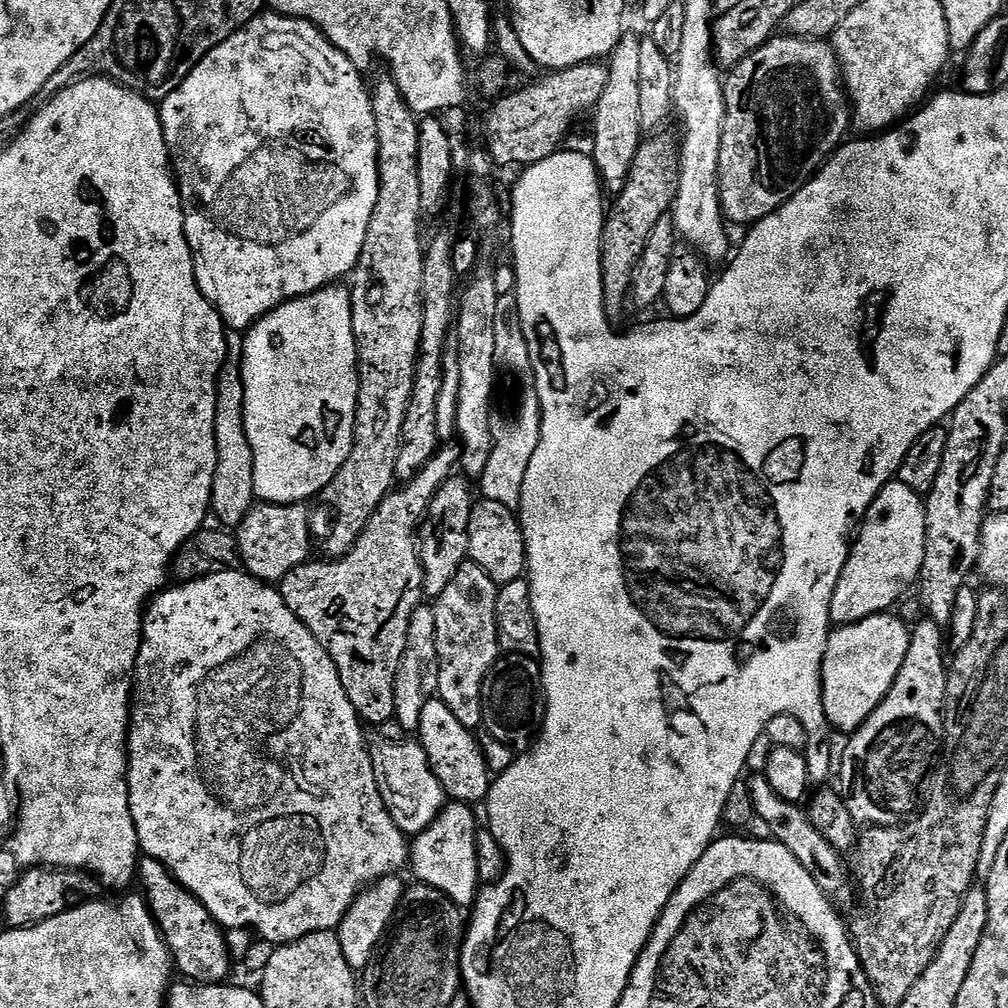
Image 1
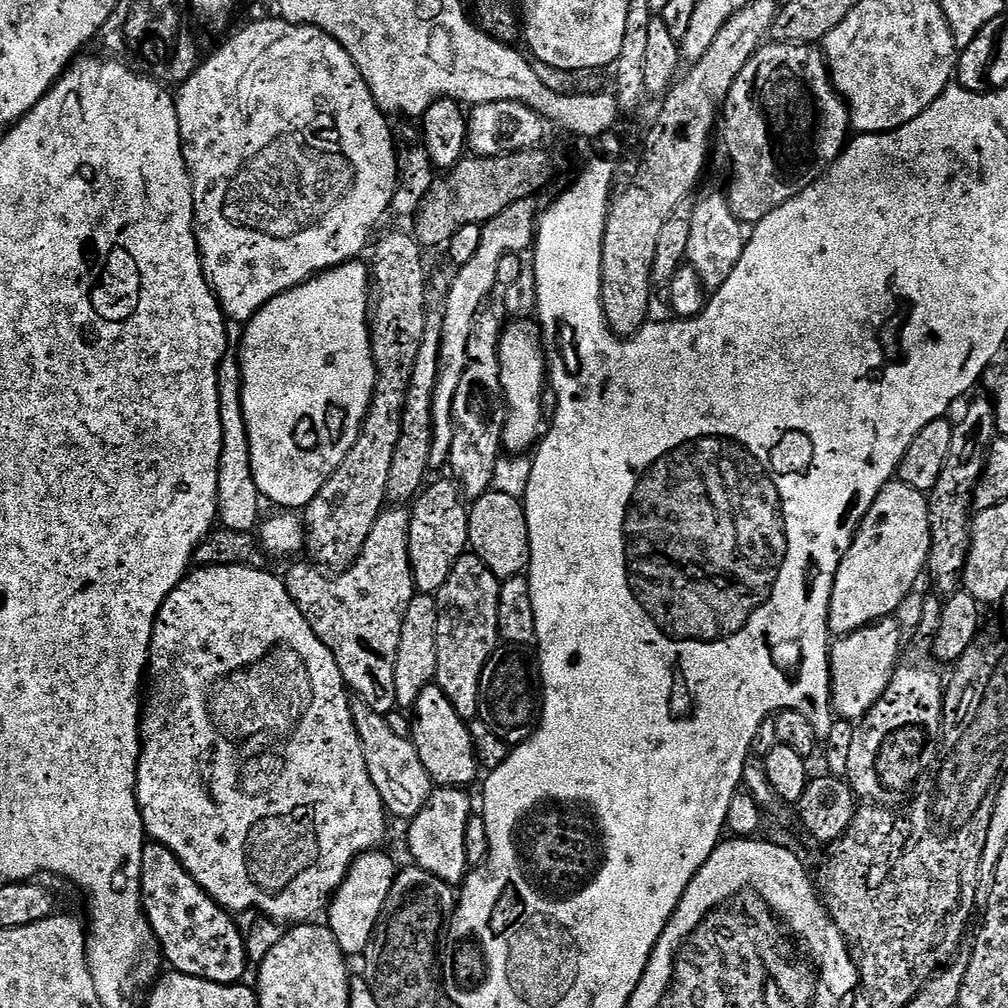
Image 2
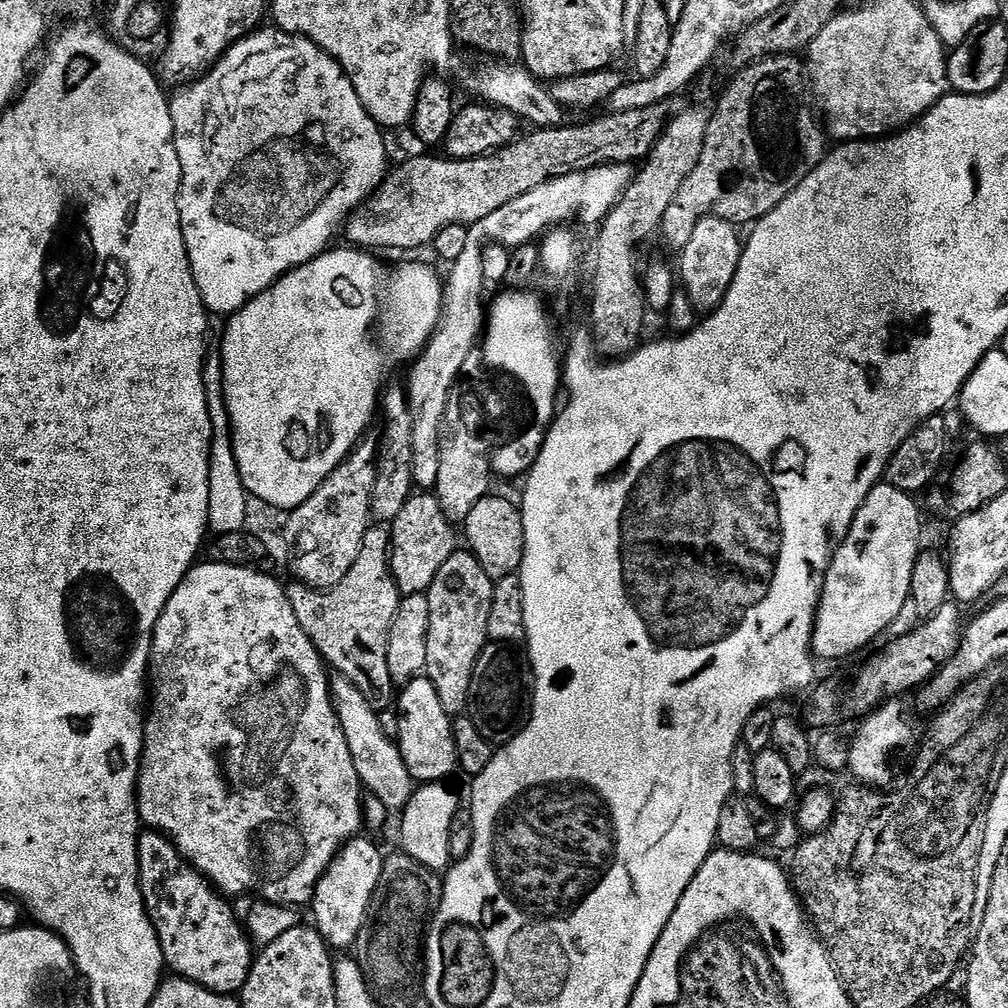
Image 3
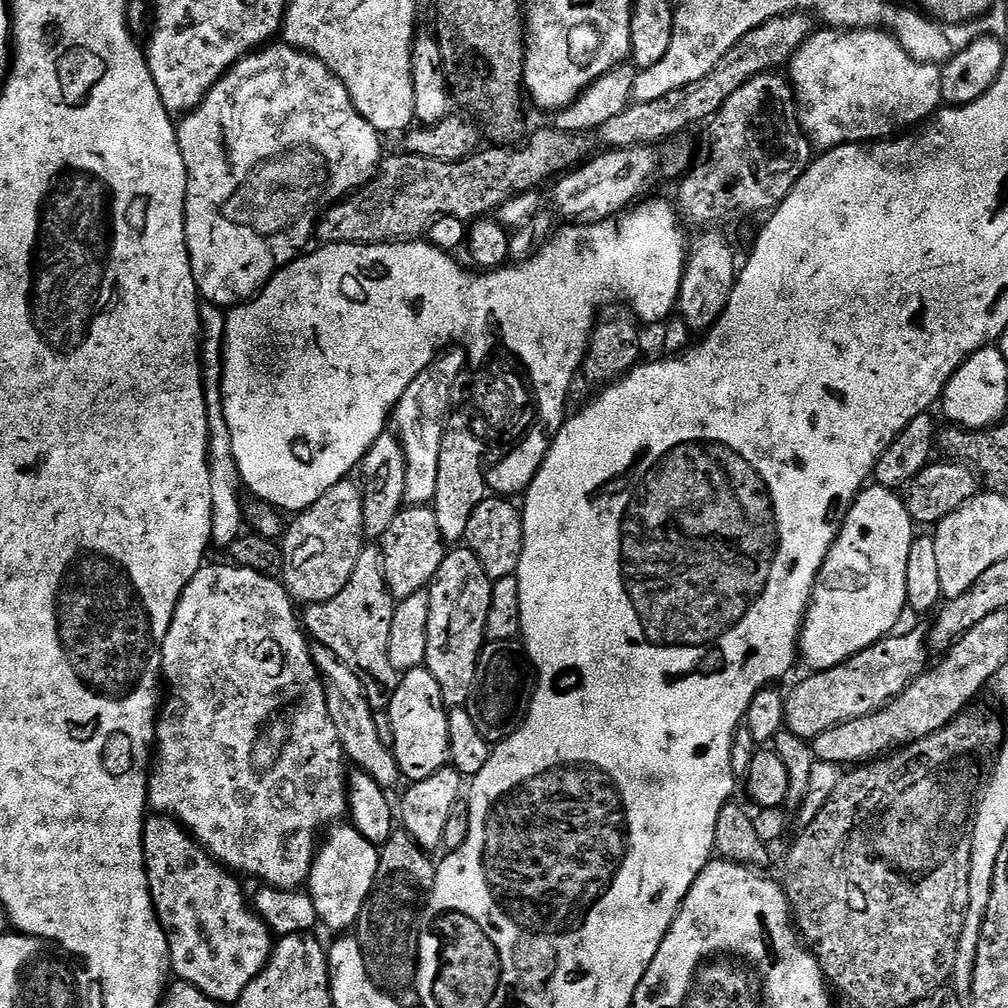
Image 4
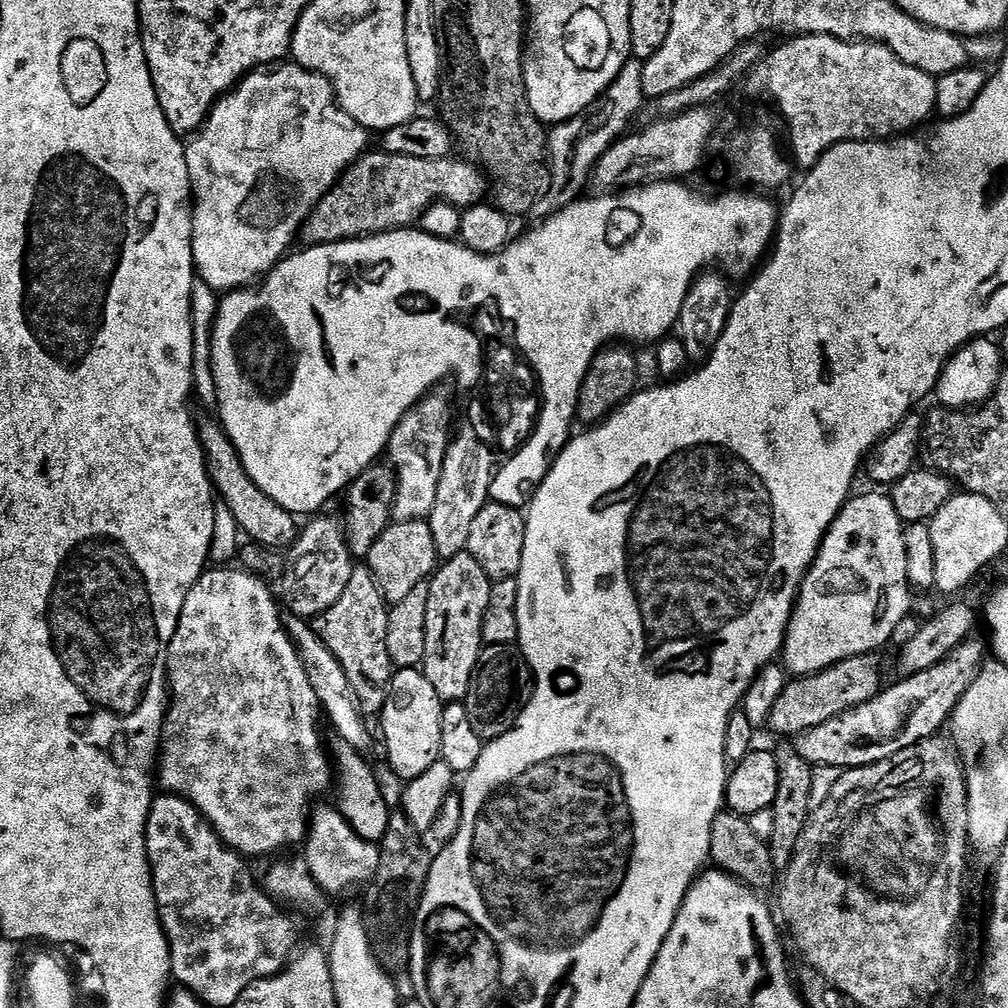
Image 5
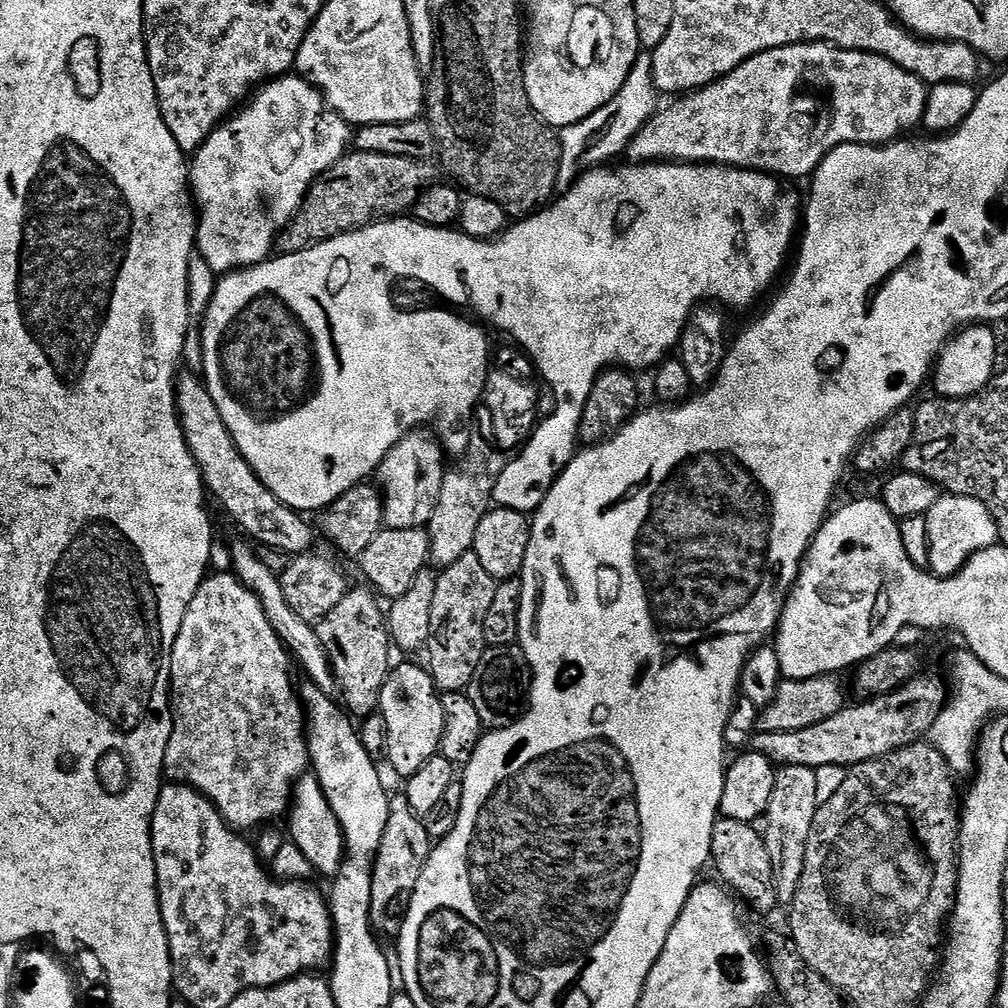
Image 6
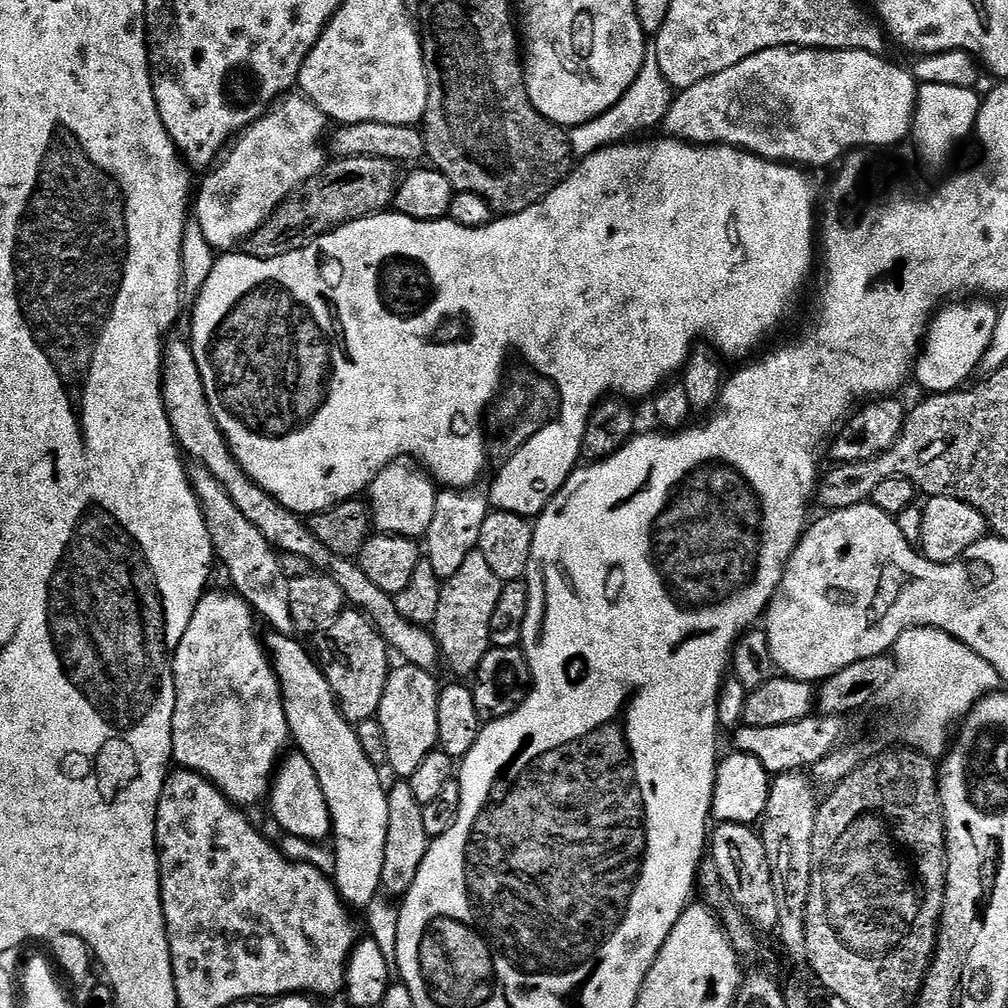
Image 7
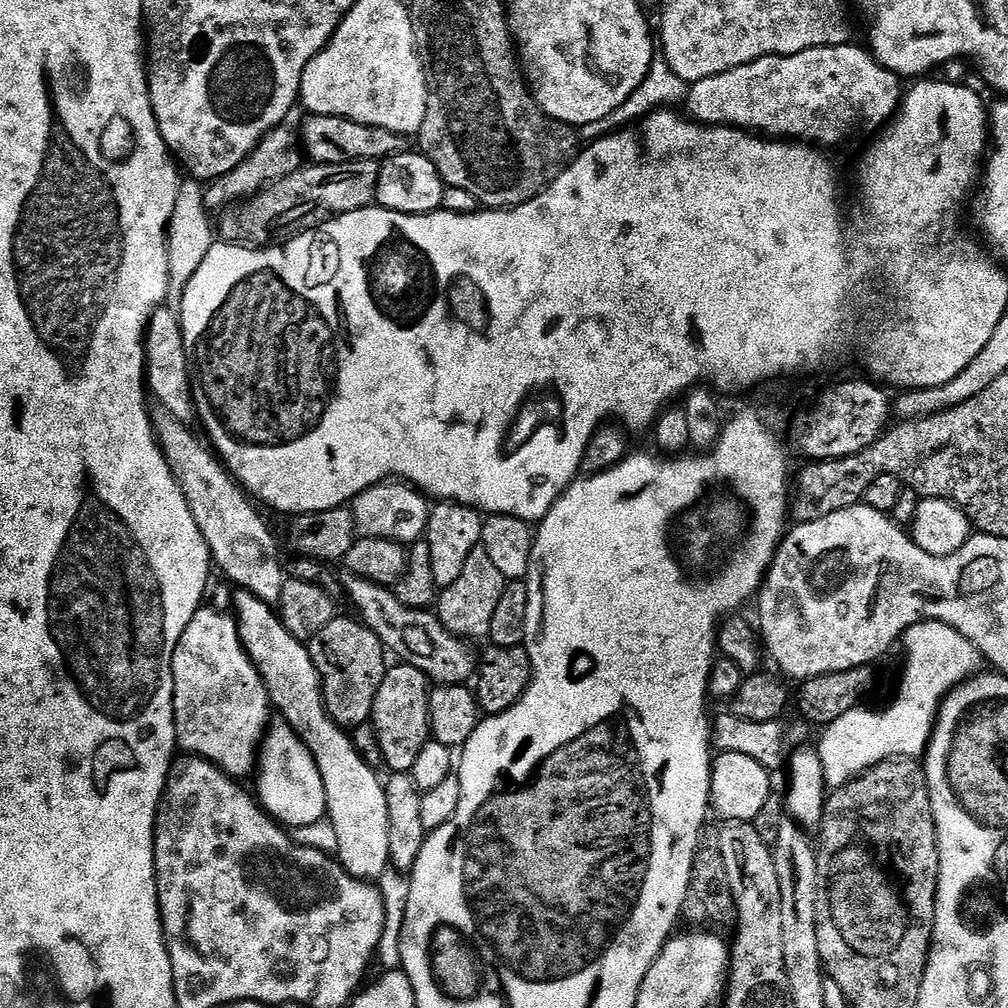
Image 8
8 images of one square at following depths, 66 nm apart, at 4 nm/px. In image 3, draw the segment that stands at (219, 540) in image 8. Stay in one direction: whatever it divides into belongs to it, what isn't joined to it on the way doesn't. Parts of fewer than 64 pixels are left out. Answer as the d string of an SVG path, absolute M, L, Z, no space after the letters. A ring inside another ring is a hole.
M333 681L330 691L336 706L339 725L343 727L351 758L361 785L379 798L390 812L401 811L408 804L409 798L416 789L415 781L402 758L399 745L386 736L378 715L364 693L352 681Z

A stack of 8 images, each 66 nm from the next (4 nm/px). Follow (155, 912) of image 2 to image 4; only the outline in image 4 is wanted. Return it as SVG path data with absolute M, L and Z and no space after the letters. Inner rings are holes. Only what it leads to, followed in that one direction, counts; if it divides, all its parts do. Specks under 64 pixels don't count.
M163 814L149 815L144 821L144 850L153 908L169 942L171 971L175 975L177 972L183 983L202 990L202 994L222 1006L235 1005L246 986L258 978L272 957L273 931L250 907L249 897L244 897L244 888L239 884L241 881L213 858L179 820Z

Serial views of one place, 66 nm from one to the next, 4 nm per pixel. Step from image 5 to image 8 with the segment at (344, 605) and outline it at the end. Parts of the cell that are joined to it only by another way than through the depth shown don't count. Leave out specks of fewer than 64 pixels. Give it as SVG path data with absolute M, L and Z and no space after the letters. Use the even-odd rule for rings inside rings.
M333 618L311 637L308 652L312 655L324 689L324 705L332 720L345 730L355 730L369 723L374 698L386 671L386 649L382 641L359 619Z

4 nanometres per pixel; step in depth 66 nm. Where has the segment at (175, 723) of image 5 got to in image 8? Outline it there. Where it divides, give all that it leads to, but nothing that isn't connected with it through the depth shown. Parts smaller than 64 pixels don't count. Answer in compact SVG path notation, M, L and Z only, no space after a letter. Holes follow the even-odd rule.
M209 606L200 607L176 644L172 673L177 745L185 753L201 756L211 764L217 764L227 776L244 778L240 776L248 776L251 772L253 775L257 771L260 749L270 727L268 715L273 715L274 709L268 699L268 687L264 685L260 671L244 650L235 615L219 612Z

